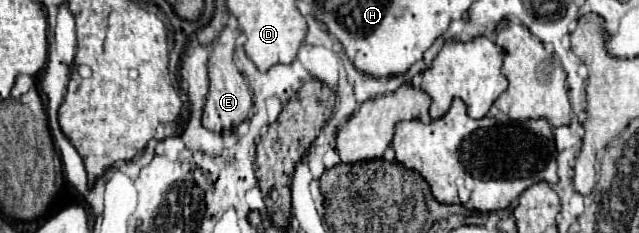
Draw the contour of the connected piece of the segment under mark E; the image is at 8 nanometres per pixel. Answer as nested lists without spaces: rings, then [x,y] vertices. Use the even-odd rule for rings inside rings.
[[[226,25],[218,37],[218,41],[214,43],[214,51],[210,55],[208,61],[208,73],[210,73],[210,91],[206,97],[206,105],[204,105],[204,113],[202,113],[202,123],[206,129],[210,131],[226,131],[226,129],[234,129],[238,127],[250,113],[252,109],[252,95],[250,89],[242,77],[242,73],[236,69],[234,65],[234,45],[236,39],[240,35],[240,29],[234,25]]]

